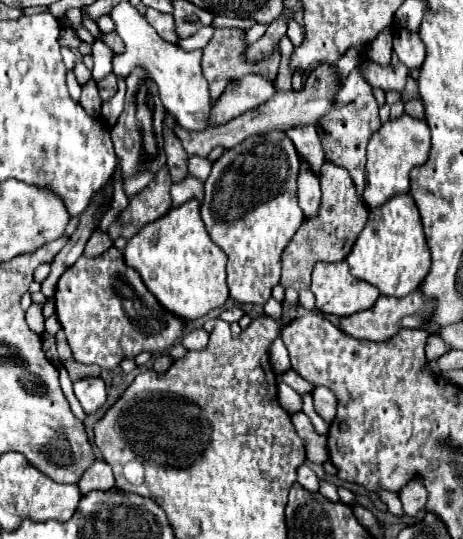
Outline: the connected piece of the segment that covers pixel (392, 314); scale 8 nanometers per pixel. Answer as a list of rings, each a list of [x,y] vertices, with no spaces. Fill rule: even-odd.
[[[414,291],[414,293],[410,293],[410,295],[402,297],[402,299],[398,299],[398,297],[384,297],[382,295],[370,311],[362,311],[362,313],[356,313],[356,315],[342,317],[338,321],[338,327],[346,335],[350,335],[354,339],[386,341],[386,339],[390,339],[392,335],[396,335],[404,327],[408,327],[408,329],[422,327],[422,323],[428,319],[428,315],[432,313],[432,309],[434,309],[434,301],[424,299],[424,295],[420,295],[420,291]]]

